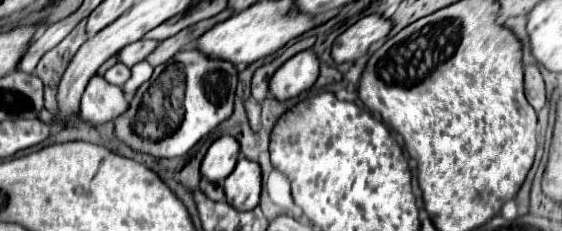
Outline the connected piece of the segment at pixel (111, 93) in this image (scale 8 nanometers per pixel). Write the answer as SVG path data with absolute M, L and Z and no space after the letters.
M94 74L82 94L80 116L90 124L104 124L116 120L128 110L128 102L120 86L108 84L104 76Z

